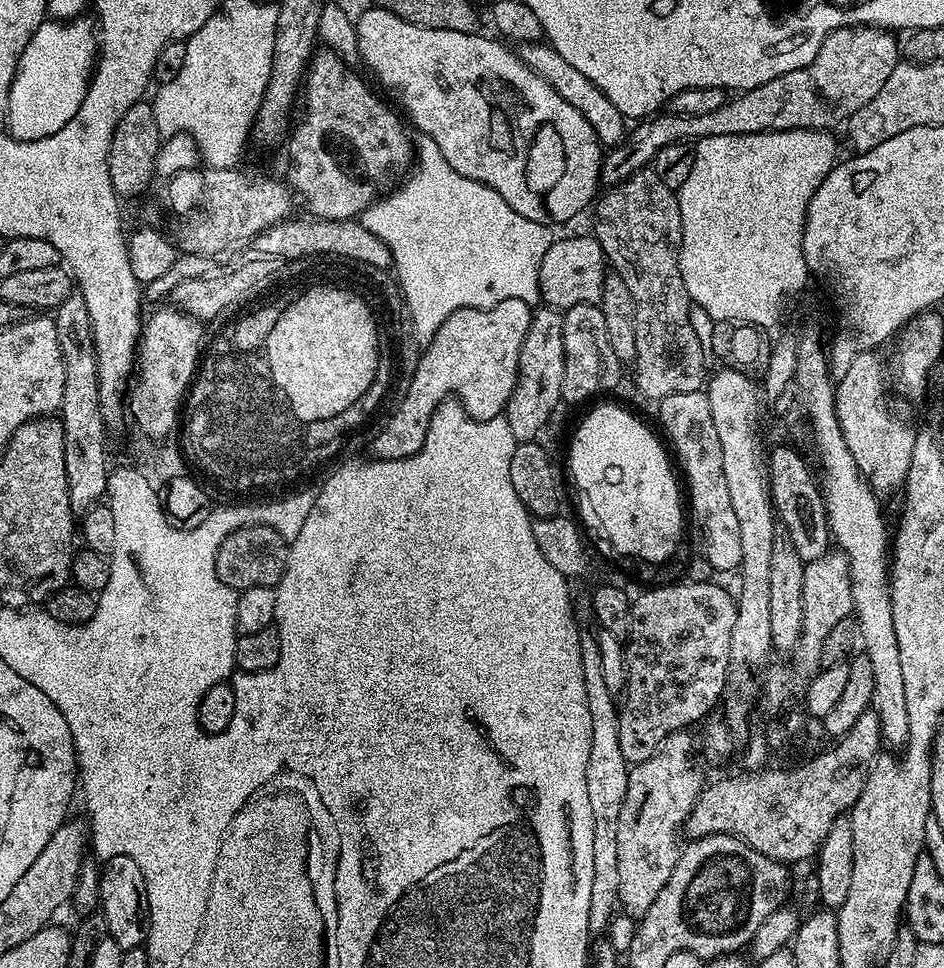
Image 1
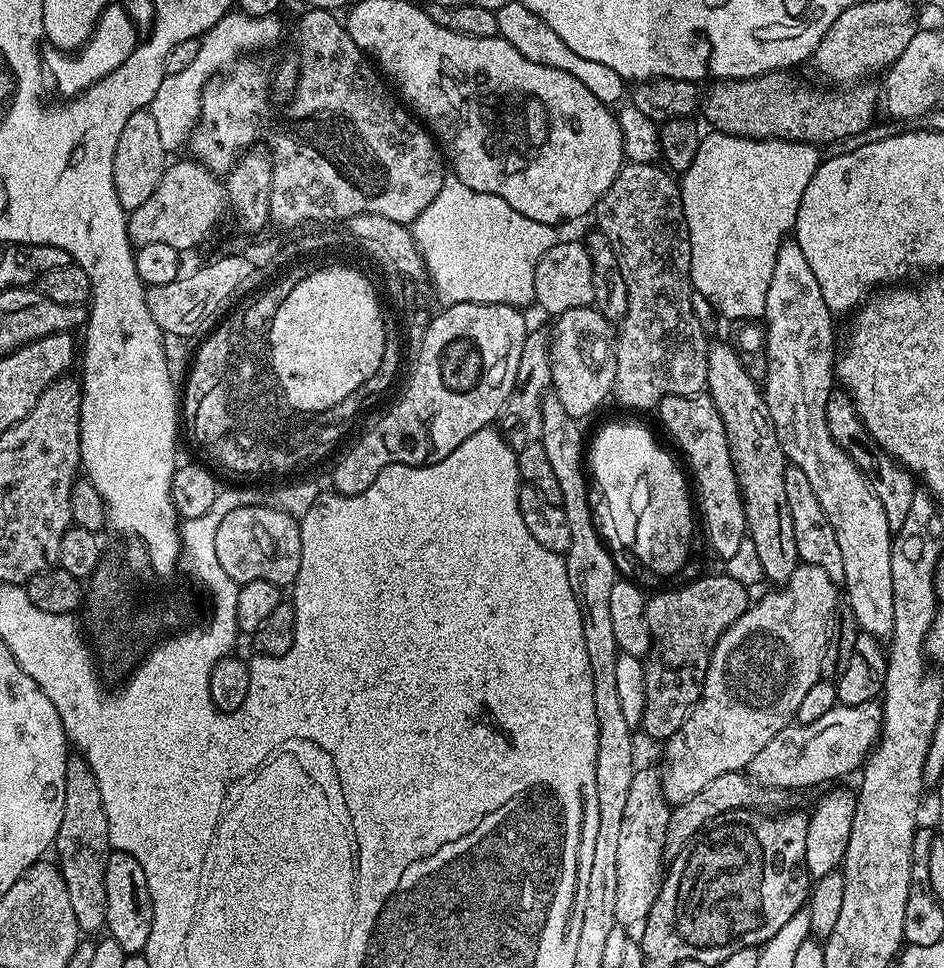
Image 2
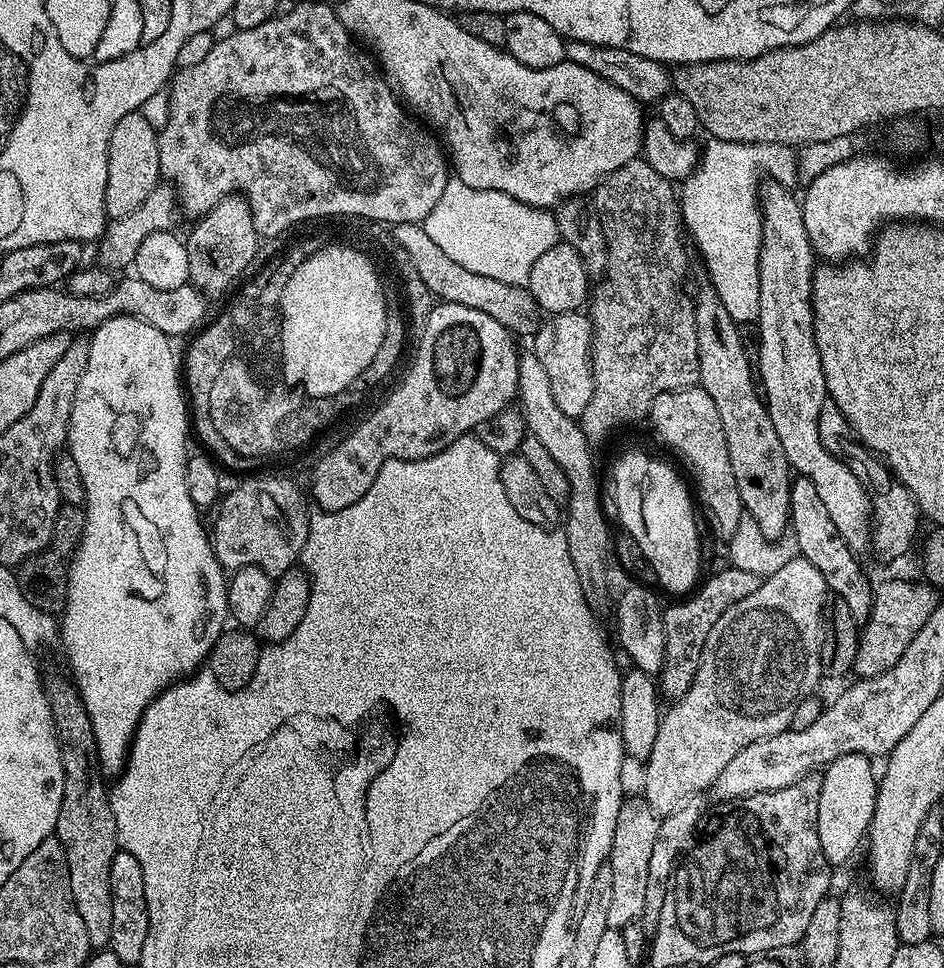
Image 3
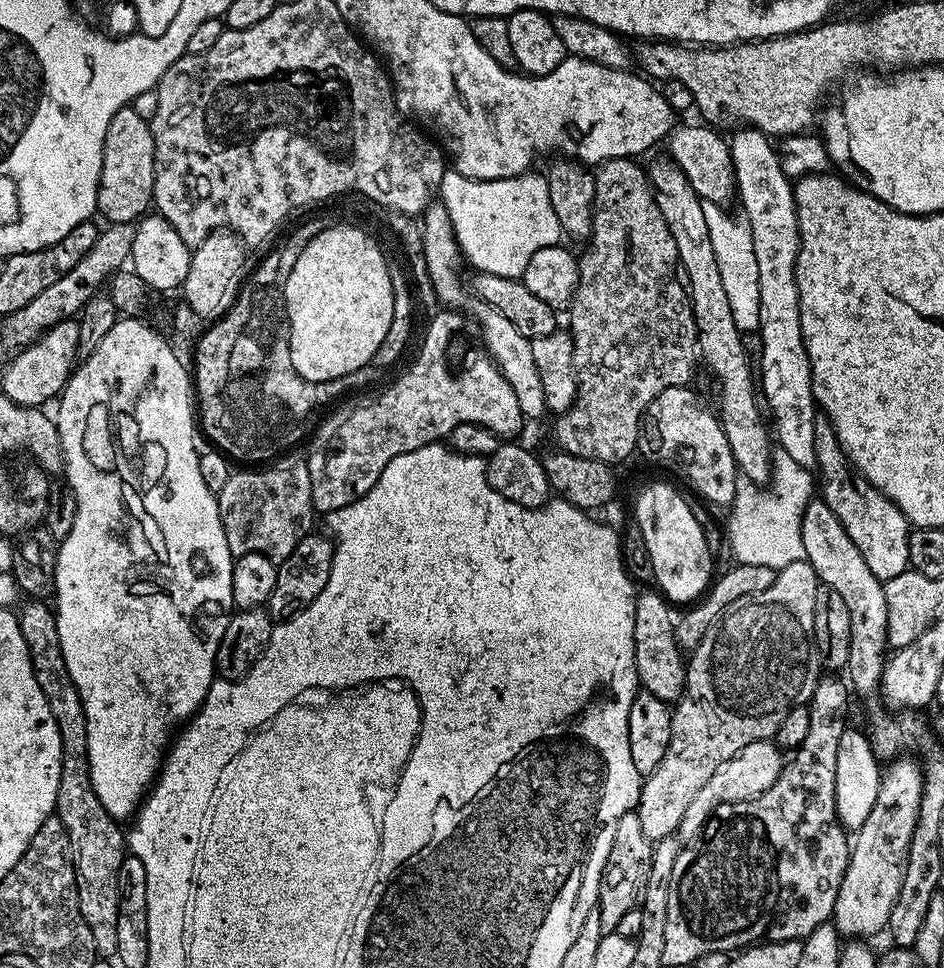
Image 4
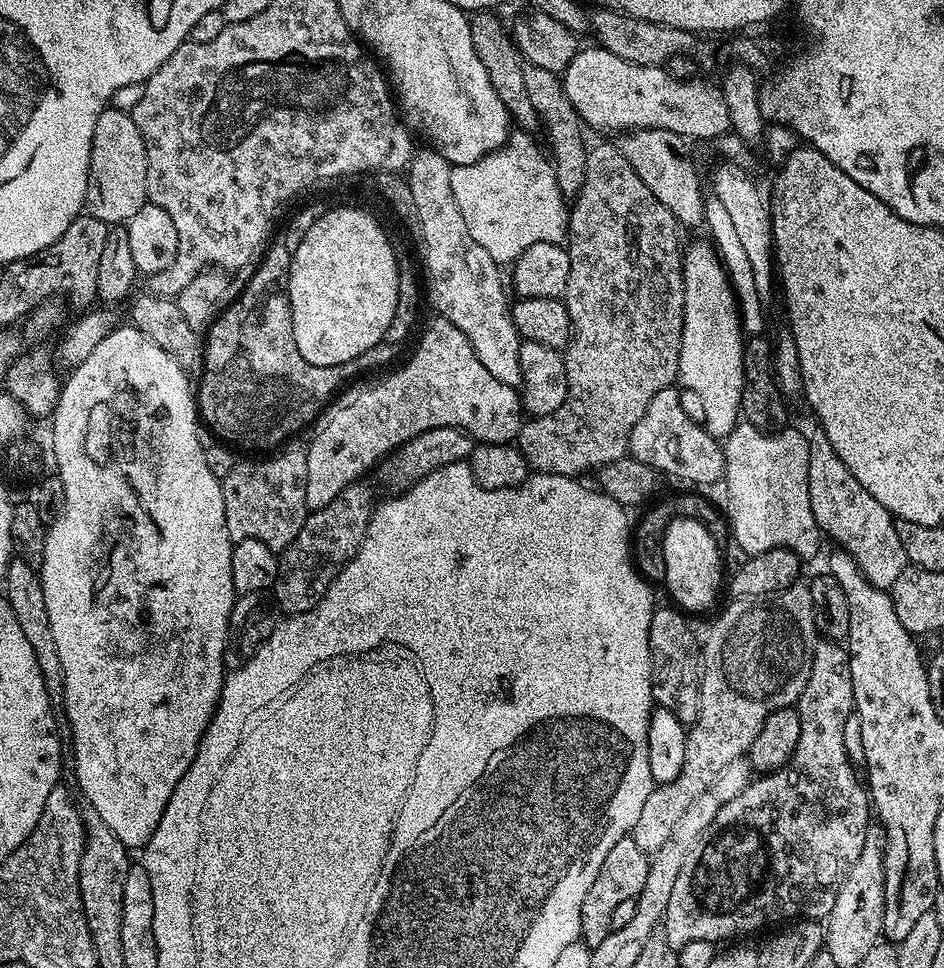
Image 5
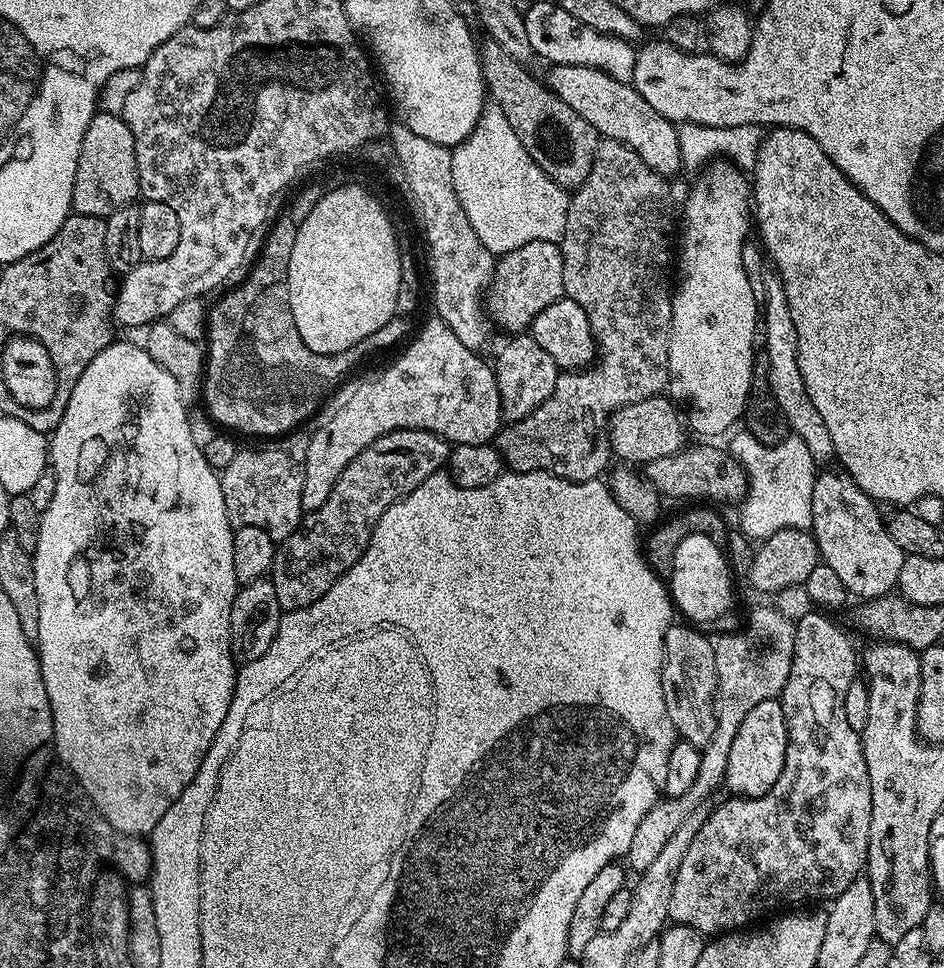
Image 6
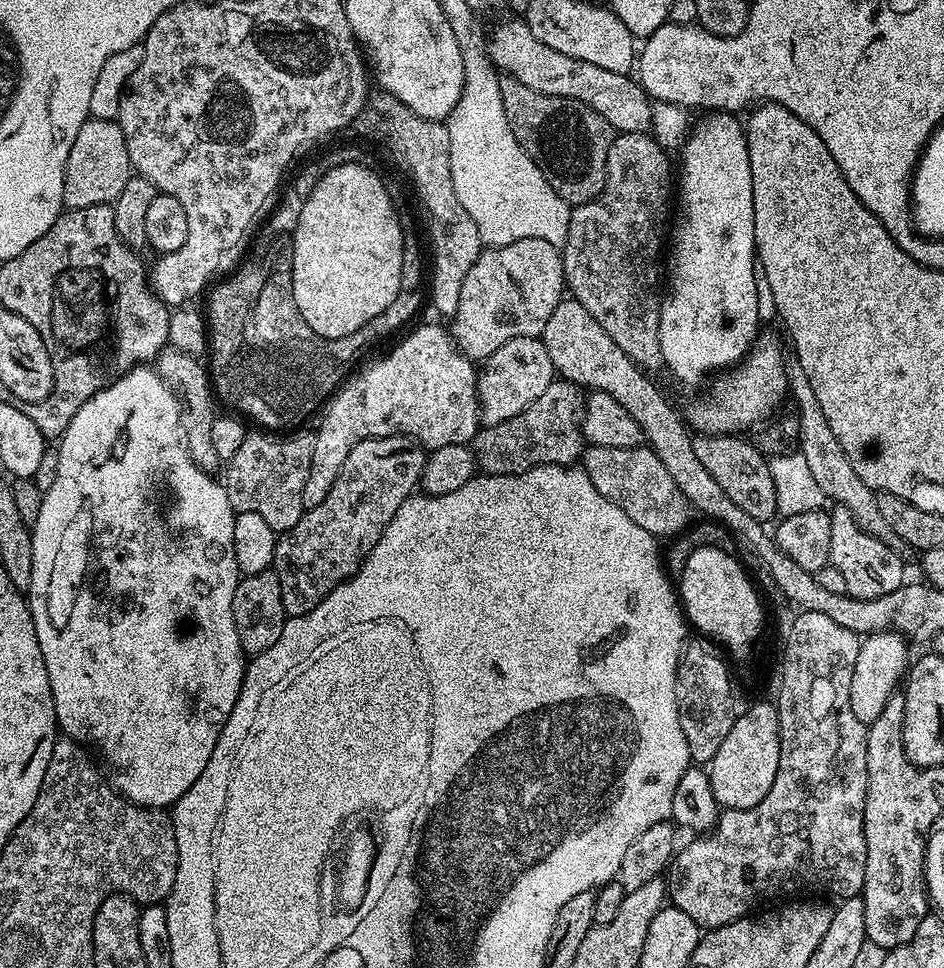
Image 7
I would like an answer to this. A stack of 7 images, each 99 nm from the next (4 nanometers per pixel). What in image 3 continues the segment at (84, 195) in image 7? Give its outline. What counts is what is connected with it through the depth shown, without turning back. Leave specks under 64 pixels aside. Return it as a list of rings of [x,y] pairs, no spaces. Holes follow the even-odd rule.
[[[131,112],[114,126],[106,166],[106,214],[109,220],[130,214],[161,183],[158,166],[158,129],[150,126],[141,112]]]

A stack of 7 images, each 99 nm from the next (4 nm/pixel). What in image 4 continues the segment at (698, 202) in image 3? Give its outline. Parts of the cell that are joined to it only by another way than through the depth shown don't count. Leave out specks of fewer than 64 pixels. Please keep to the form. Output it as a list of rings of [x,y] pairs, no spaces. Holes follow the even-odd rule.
[[[705,203],[706,226],[710,230],[710,242],[714,246],[714,258],[722,277],[722,287],[726,289],[726,299],[730,301],[730,314],[734,317],[734,326],[743,332],[755,332],[760,326],[760,307],[762,293],[758,290],[758,262],[754,259],[754,242],[743,219],[735,220],[727,216],[719,204]]]

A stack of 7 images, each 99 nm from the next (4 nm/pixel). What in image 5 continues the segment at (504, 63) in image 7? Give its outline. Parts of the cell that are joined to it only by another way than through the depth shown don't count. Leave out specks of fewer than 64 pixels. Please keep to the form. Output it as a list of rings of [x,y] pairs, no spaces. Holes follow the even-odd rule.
[[[634,128],[619,137],[618,147],[620,153],[634,166],[638,178],[646,182],[650,194],[674,214],[677,225],[681,229],[696,228],[705,223],[704,192],[700,189],[700,172],[688,153],[689,141],[685,137],[674,134],[670,130],[661,128]]]

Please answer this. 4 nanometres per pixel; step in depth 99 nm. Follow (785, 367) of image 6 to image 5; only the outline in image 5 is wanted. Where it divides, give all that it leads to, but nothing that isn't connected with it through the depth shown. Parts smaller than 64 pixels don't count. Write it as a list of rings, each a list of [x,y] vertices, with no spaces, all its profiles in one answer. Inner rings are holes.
[[[724,162],[712,172],[712,192],[716,195],[715,203],[726,214],[730,214],[730,223],[734,225],[734,234],[738,234],[738,243],[741,244],[742,250],[746,250],[746,259],[750,262],[750,270],[754,270],[754,288],[758,290],[758,298],[761,305],[768,306],[772,299],[778,296],[778,272],[774,267],[774,245],[772,242],[772,214],[770,211],[769,201],[760,193],[760,188],[738,168],[734,162]]]

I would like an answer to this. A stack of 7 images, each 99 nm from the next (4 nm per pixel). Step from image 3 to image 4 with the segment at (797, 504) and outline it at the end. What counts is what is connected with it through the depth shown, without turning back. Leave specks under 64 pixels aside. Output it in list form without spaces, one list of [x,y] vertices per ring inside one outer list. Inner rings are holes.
[[[823,498],[811,499],[805,508],[802,543],[806,560],[810,566],[814,566],[820,583],[838,590],[838,594],[846,598],[846,606],[850,609],[850,658],[846,680],[855,691],[857,688],[862,695],[868,696],[875,688],[877,691],[881,687],[886,657],[890,652],[884,584],[876,577],[874,570],[866,566],[866,558],[862,558],[850,534],[846,534],[842,522],[838,522],[838,514],[826,506]]]

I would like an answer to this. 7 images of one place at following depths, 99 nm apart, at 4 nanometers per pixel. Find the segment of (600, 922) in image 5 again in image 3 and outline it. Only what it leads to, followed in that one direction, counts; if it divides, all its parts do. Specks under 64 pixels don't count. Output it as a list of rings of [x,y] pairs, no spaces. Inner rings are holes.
[[[629,795],[618,810],[618,822],[614,826],[614,838],[606,857],[610,874],[614,878],[614,890],[610,893],[609,928],[617,930],[635,924],[644,915],[646,906],[646,874],[650,871],[650,853],[658,834],[660,820],[656,812],[639,795]]]

